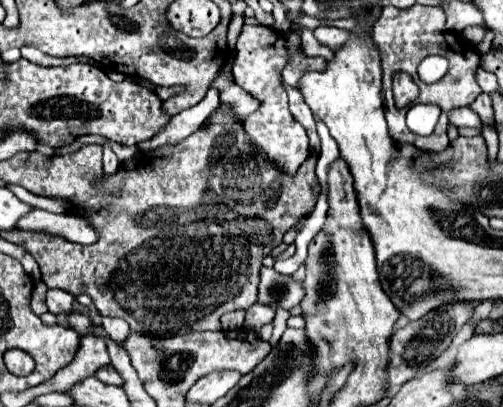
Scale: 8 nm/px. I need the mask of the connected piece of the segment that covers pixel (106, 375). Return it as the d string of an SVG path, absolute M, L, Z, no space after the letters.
M101 366L101 368L95 372L95 376L97 376L99 380L103 380L105 384L113 384L113 386L123 384L121 376L119 376L119 374L115 372L115 368L111 368L111 366Z

